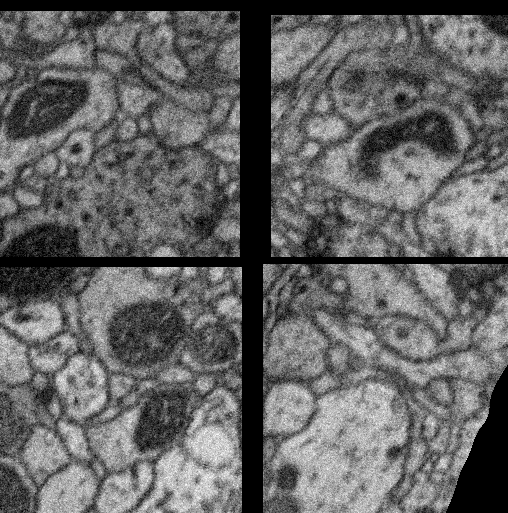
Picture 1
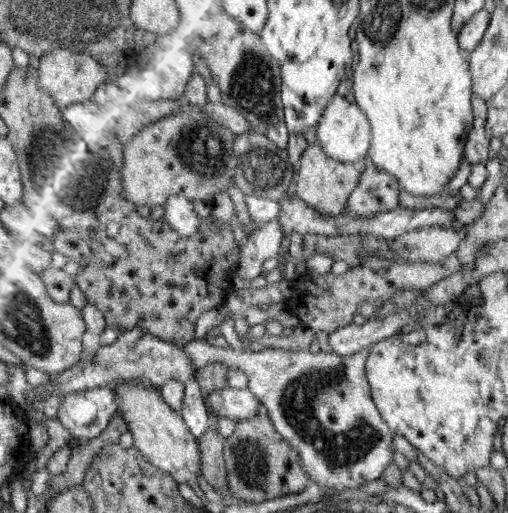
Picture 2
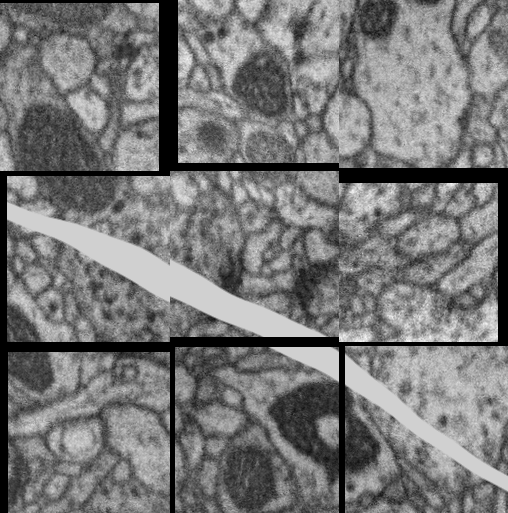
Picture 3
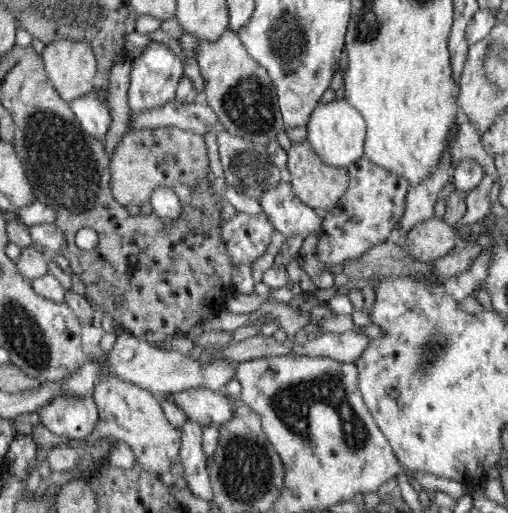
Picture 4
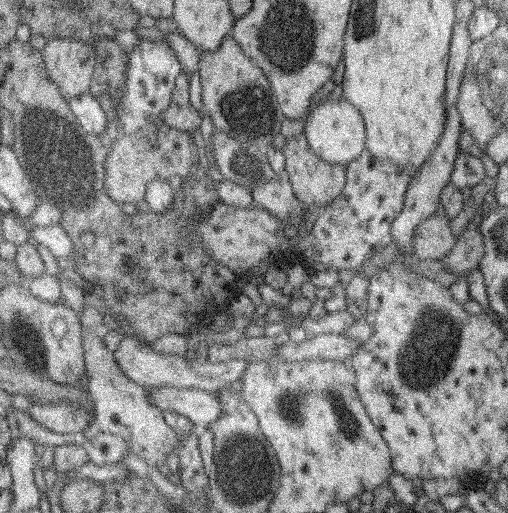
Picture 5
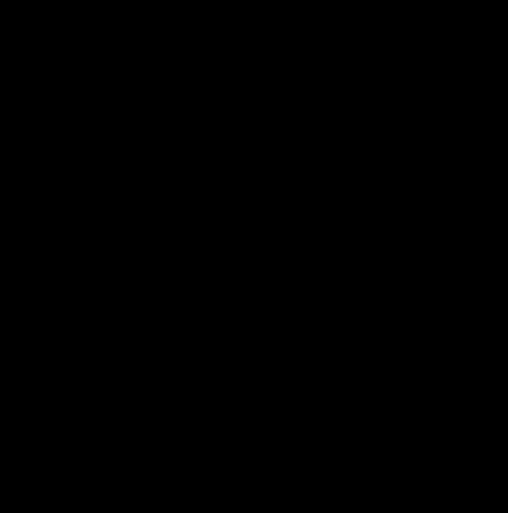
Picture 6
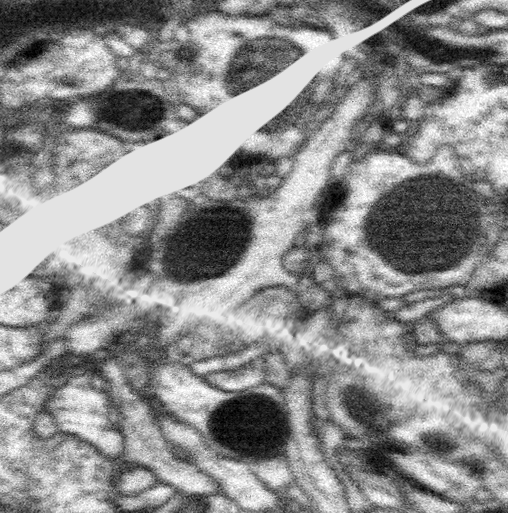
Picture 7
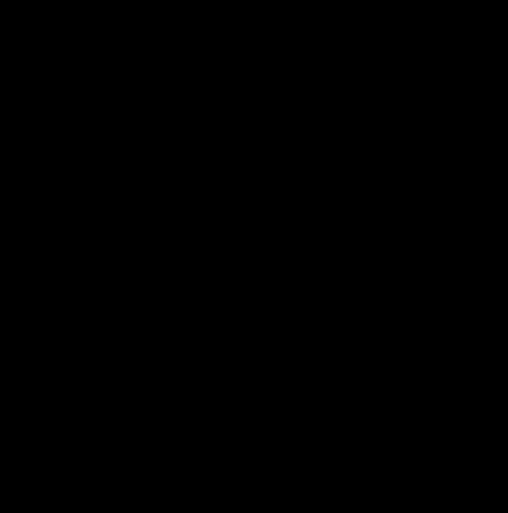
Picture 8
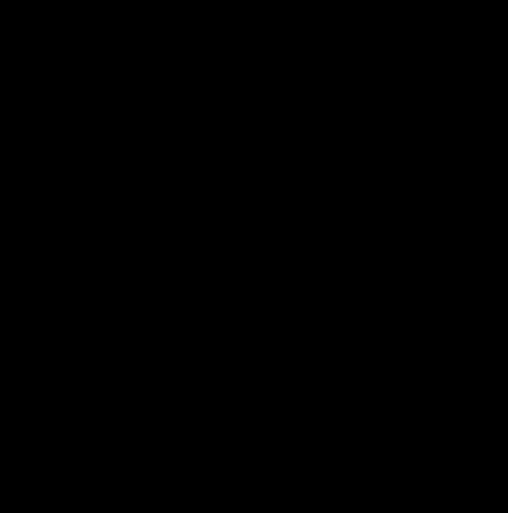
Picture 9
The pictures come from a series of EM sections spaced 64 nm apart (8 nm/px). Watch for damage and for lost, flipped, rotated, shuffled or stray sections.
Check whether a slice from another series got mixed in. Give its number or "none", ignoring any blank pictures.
7

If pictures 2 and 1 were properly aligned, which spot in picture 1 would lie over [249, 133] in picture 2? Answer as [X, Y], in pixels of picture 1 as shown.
[180, 368]

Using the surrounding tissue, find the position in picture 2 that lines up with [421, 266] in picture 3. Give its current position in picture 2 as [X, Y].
[425, 266]

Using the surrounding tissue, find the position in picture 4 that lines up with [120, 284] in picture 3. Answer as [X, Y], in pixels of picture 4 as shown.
[120, 268]

